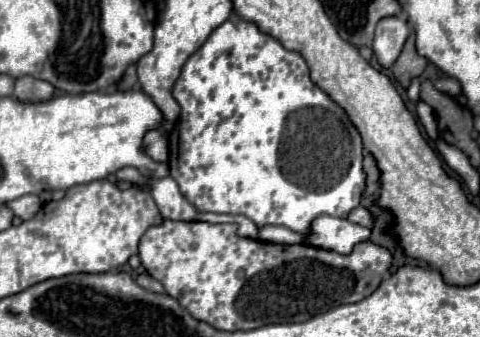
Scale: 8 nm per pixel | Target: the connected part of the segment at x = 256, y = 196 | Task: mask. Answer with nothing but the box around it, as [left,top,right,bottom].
[169,18,367,234]

